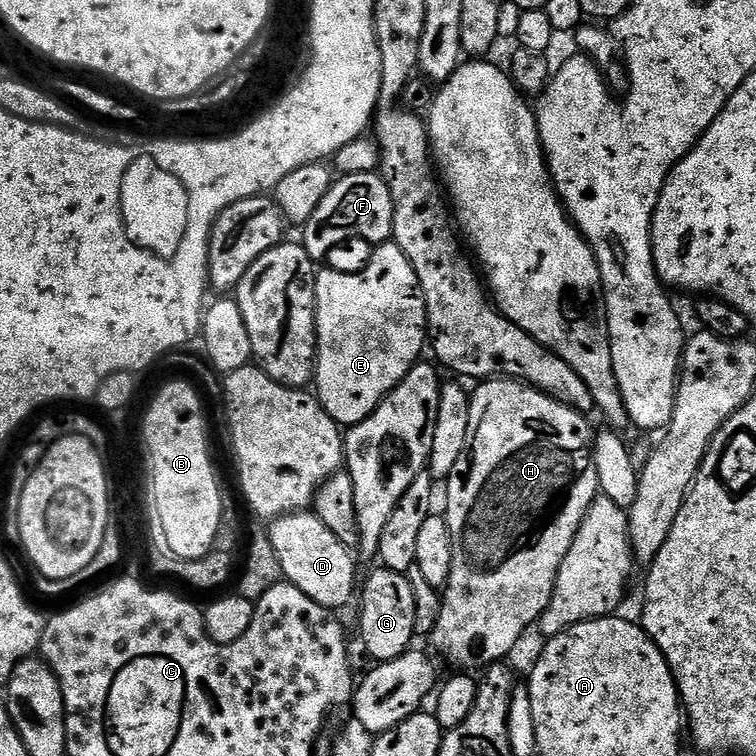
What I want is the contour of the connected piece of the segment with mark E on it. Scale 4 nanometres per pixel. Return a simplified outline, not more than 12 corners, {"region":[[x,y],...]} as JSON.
{"region":[[394,242],[316,273],[314,395],[362,422],[426,352]]}

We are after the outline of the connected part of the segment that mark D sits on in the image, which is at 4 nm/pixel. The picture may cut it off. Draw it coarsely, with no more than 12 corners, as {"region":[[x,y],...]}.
{"region":[[305,510],[267,525],[287,583],[353,603],[357,557]]}

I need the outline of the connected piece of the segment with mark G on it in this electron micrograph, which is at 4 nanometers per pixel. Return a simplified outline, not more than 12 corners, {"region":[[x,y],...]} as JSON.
{"region":[[383,566],[363,577],[360,640],[376,662],[413,647],[414,590]]}

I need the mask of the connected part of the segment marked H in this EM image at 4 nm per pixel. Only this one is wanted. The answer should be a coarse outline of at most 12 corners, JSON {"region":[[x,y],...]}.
{"region":[[475,385],[431,651],[483,670],[600,492],[585,413]]}

